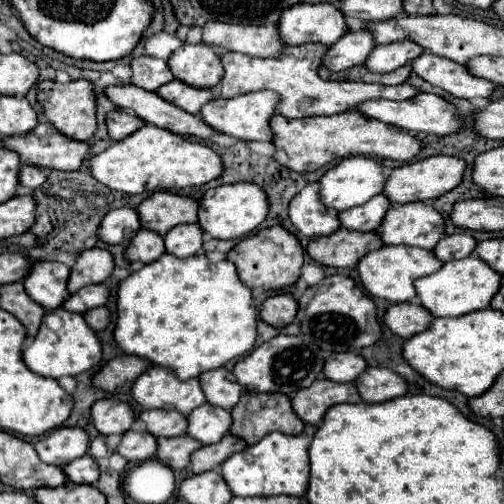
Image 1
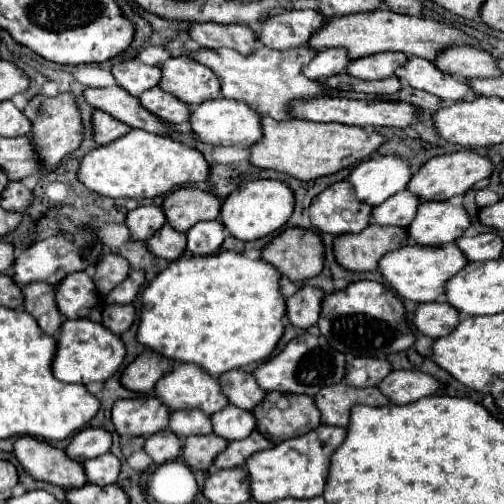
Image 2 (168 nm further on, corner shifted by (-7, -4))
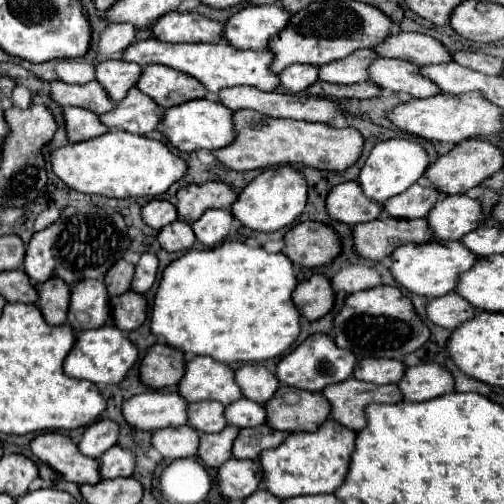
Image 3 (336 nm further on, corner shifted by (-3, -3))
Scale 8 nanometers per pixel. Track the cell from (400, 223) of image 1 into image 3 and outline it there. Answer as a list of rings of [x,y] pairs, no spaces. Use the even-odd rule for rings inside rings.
[[[466,194],[444,196],[434,204],[428,222],[438,240],[460,240],[484,224],[482,202]]]

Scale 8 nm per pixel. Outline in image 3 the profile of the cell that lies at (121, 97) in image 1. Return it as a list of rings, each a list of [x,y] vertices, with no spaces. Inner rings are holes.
[[[54,80],[48,82],[48,94],[58,106],[80,106],[94,114],[104,114],[116,106],[96,80],[82,86]]]

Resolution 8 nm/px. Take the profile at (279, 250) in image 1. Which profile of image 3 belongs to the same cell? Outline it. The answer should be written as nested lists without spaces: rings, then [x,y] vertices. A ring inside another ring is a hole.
[[[300,222],[296,224],[286,236],[284,236],[286,248],[282,252],[288,254],[288,258],[296,264],[300,264],[302,268],[318,268],[318,266],[326,266],[330,264],[336,256],[340,256],[342,252],[342,240],[338,236],[338,232],[332,226],[326,226],[322,222]]]

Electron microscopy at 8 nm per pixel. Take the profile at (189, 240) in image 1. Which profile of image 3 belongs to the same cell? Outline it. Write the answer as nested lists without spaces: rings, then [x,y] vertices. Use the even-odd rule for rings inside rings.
[[[210,208],[196,220],[192,230],[194,230],[196,238],[204,246],[212,248],[212,246],[220,244],[228,236],[228,232],[232,228],[232,222],[234,222],[234,216],[232,216],[230,210],[220,210],[220,208],[214,210],[214,208]]]

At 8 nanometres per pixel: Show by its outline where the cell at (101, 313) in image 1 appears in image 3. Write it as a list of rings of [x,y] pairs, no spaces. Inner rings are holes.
[[[128,290],[122,296],[112,298],[110,304],[112,304],[112,322],[124,332],[138,330],[144,324],[146,316],[148,316],[146,296],[136,294],[132,290]]]

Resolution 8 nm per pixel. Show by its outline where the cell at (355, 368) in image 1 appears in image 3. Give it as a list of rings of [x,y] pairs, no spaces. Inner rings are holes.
[[[366,358],[356,366],[354,378],[382,386],[382,384],[396,384],[404,376],[404,372],[406,366],[400,360]]]

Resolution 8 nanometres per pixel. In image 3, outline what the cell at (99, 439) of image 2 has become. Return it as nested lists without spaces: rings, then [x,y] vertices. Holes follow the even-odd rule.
[[[98,420],[90,424],[78,442],[78,448],[82,454],[90,458],[100,458],[108,448],[112,448],[118,442],[120,426],[114,420]]]

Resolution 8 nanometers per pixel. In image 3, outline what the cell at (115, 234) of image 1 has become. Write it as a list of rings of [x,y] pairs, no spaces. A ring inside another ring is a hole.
[[[152,200],[142,208],[142,218],[152,228],[160,230],[166,224],[174,222],[178,218],[178,212],[176,212],[176,206],[170,204],[168,200]]]

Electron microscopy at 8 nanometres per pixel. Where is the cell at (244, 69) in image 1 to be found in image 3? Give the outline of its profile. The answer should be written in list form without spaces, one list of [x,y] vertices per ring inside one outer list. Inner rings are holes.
[[[142,38],[134,44],[130,44],[122,56],[122,60],[126,62],[136,62],[140,66],[146,64],[164,64],[168,68],[174,68],[178,72],[184,72],[192,78],[196,78],[198,82],[202,82],[206,86],[206,90],[210,94],[218,94],[222,88],[230,88],[230,86],[254,86],[260,90],[276,90],[278,88],[278,76],[274,76],[270,72],[270,62],[272,62],[272,54],[268,50],[262,52],[254,52],[254,50],[236,50],[228,44],[170,44],[170,42],[160,42],[160,40],[152,40],[152,38]]]

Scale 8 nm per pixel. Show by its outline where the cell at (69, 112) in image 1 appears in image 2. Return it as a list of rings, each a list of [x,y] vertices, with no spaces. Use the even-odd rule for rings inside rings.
[[[60,93],[56,97],[36,95],[30,99],[28,107],[24,109],[24,115],[32,121],[32,139],[40,153],[40,159],[44,161],[46,169],[56,165],[64,155],[76,151],[84,141],[84,125],[80,119],[80,109],[76,105],[76,99],[72,93]]]

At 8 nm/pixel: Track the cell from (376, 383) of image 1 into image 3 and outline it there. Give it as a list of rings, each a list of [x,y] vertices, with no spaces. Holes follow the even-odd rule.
[[[418,364],[406,370],[398,382],[404,398],[410,402],[424,402],[454,390],[454,376],[438,364]]]

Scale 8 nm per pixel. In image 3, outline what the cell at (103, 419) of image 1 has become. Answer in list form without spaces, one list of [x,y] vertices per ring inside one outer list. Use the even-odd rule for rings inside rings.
[[[144,392],[138,396],[132,396],[124,402],[124,418],[134,430],[160,430],[170,426],[182,426],[188,420],[188,402],[184,402],[184,396],[180,392]]]

